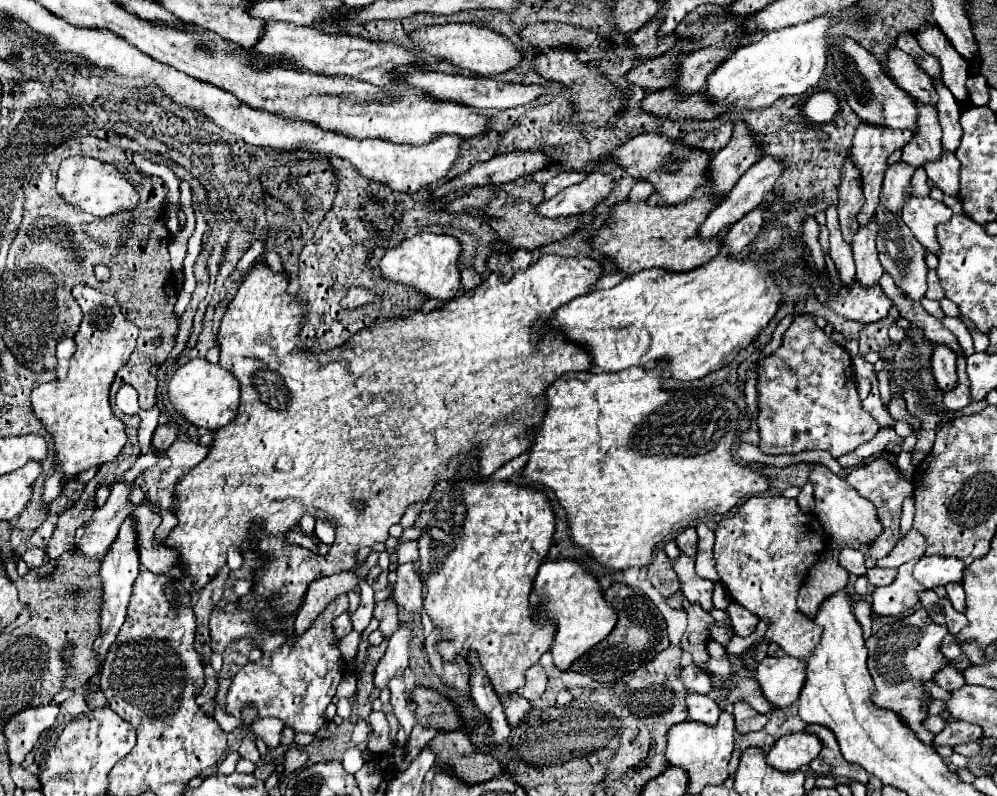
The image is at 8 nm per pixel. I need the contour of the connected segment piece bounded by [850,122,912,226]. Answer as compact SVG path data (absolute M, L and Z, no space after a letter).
M862 122L856 128L856 136L854 136L854 146L850 152L852 162L856 164L856 168L860 170L860 180L862 180L862 192L864 192L864 206L862 212L858 214L858 222L860 226L866 226L870 222L870 218L876 214L876 206L878 206L878 198L880 198L880 188L882 188L882 180L884 180L884 172L888 168L888 156L896 150L902 150L908 142L912 140L912 132L910 130L892 130L892 128L880 128L880 126L870 126L866 122Z

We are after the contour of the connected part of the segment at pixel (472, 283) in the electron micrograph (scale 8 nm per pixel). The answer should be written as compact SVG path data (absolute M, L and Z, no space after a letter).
M470 266L462 268L462 286L466 288L466 292L476 288L480 282L482 282L482 276L478 272L474 272L474 268L470 268Z

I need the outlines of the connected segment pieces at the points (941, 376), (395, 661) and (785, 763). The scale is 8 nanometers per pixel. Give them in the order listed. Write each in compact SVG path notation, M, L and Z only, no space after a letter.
M934 344L934 354L932 354L932 372L936 382L940 384L942 390L954 390L958 384L956 376L956 354L948 350L946 346Z
M400 622L398 630L392 634L388 642L388 650L382 656L382 660L376 666L374 672L374 686L378 690L384 690L390 678L402 676L404 670L408 668L408 656L410 656L410 638L412 638L412 628L408 622Z
M798 732L782 736L772 750L768 752L768 764L782 772L800 770L802 766L810 764L822 750L822 742L816 734Z

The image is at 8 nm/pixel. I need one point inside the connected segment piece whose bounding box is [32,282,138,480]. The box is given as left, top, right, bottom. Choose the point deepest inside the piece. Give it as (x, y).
(76, 411)

